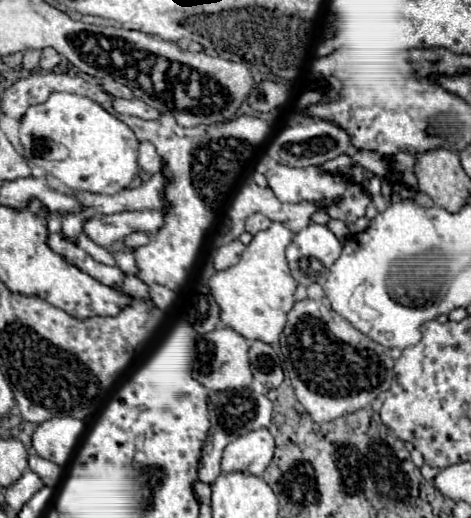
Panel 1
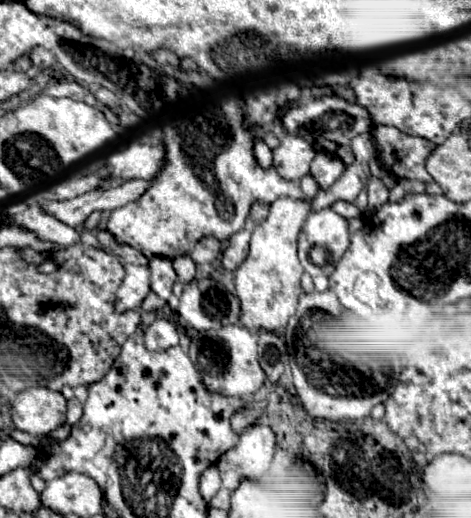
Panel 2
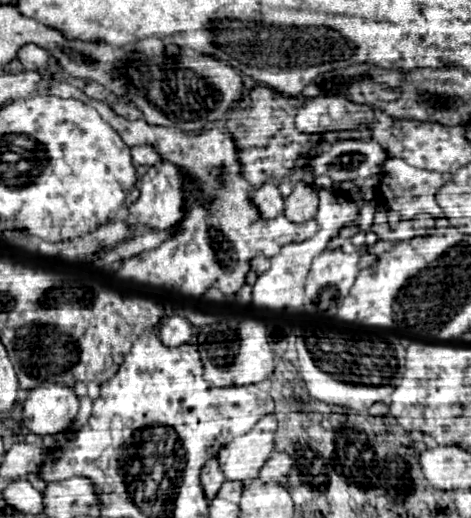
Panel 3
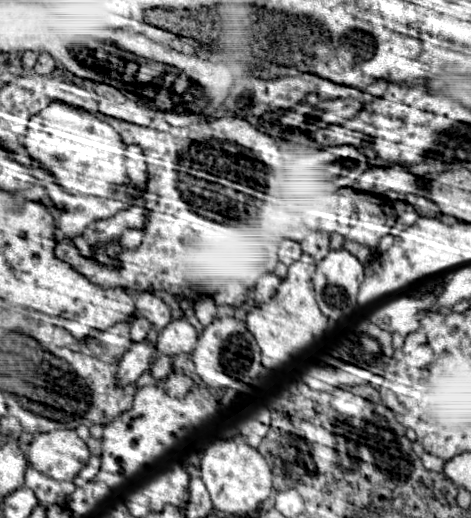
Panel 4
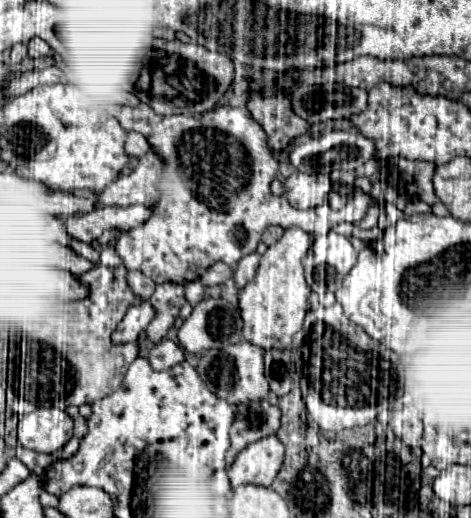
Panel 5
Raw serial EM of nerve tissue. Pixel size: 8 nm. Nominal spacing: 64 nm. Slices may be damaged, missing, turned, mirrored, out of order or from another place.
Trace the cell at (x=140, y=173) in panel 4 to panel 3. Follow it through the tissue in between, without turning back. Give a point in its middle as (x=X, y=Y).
(x=146, y=155)

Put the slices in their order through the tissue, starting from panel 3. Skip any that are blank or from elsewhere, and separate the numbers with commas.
3, 2, 5, 1, 4

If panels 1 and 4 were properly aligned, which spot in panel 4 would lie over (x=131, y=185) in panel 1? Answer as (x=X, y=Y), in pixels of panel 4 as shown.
(x=124, y=190)

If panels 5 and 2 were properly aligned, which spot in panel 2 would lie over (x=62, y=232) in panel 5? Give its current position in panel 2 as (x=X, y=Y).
(x=54, y=212)

